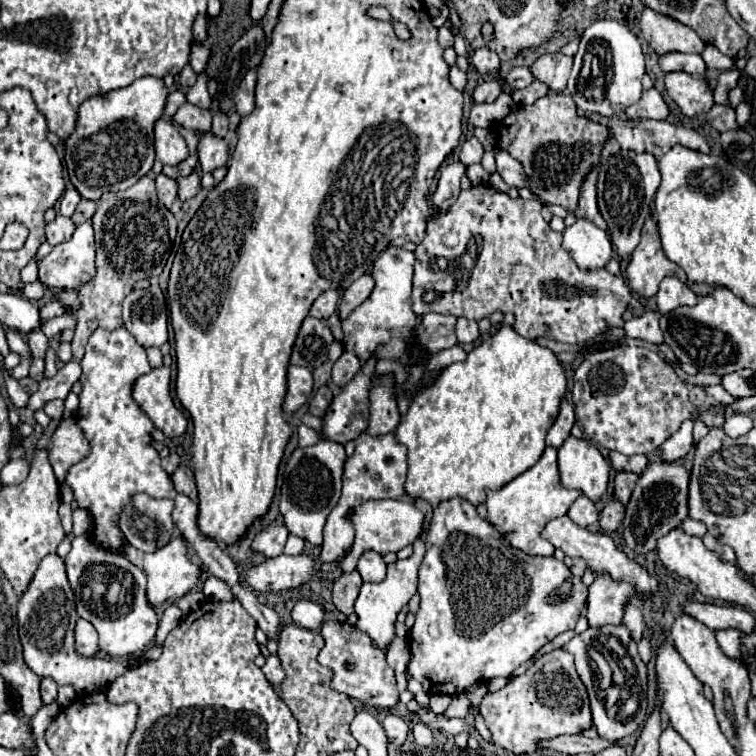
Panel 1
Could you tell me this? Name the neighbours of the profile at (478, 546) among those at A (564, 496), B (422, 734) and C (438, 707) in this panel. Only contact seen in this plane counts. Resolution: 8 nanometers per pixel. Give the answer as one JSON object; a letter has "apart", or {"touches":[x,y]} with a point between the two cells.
{"A":{"touches":[505,537]},"B":"apart","C":{"touches":[441,692]}}

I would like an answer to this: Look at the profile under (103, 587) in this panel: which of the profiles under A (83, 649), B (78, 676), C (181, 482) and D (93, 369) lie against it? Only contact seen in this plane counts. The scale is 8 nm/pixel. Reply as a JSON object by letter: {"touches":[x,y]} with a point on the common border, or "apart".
{"A":{"touches":[95,629]},"B":{"touches":[70,588]},"C":"apart","D":{"touches":[101,546]}}

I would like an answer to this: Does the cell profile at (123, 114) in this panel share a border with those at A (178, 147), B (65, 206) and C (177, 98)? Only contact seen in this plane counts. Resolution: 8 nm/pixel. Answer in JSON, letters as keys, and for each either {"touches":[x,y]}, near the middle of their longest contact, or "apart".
{"A":{"touches":[153,138]},"B":{"touches":[77,191]},"C":{"touches":[164,103]}}

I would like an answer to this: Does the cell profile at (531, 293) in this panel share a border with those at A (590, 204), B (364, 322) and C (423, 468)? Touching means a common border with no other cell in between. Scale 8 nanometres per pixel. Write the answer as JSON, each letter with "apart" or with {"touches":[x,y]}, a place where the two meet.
{"A":"apart","B":{"touches":[411,287]},"C":{"touches":[523,336]}}

